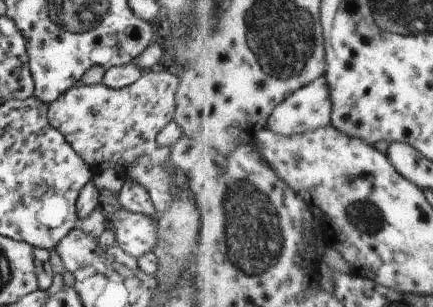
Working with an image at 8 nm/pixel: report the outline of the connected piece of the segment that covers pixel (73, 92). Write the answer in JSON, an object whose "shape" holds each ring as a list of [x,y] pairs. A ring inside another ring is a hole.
{"shape":[[[151,69],[143,71],[133,85],[123,89],[113,89],[103,83],[79,83],[52,101],[47,111],[49,123],[63,134],[94,175],[113,169],[125,180],[133,179],[145,187],[154,203],[157,220],[174,199],[179,182],[167,169],[167,163],[174,160],[176,146],[157,147],[156,137],[165,125],[174,121],[180,79],[167,70]]]}

